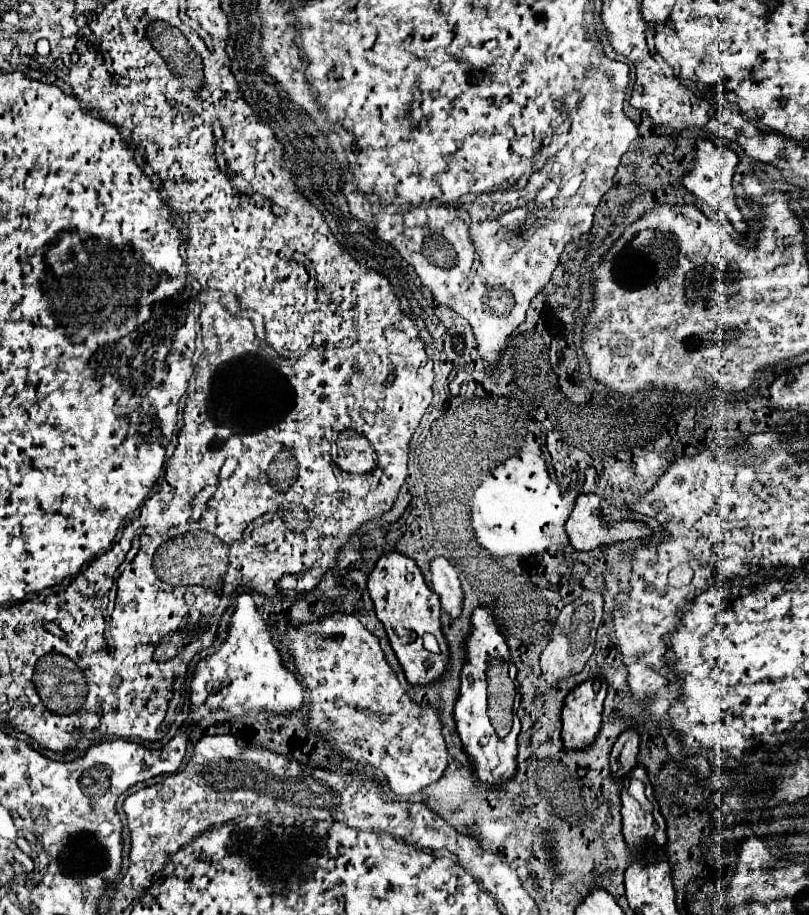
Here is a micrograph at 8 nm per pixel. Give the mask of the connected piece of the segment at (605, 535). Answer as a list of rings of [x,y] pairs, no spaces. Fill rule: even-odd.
[[[581,495],[573,507],[573,513],[569,515],[565,523],[565,531],[569,535],[569,541],[575,549],[581,551],[591,551],[597,547],[605,545],[615,545],[621,541],[631,541],[631,539],[649,539],[653,537],[653,531],[647,523],[635,521],[635,519],[623,519],[617,523],[605,523],[601,517],[601,497],[599,495]]]

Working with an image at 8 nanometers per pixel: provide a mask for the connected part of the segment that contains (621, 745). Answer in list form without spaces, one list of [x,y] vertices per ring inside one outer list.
[[[631,725],[627,727],[621,737],[615,741],[613,751],[611,751],[611,761],[613,761],[613,775],[621,779],[633,765],[637,765],[637,753],[639,753],[639,733],[637,727]]]

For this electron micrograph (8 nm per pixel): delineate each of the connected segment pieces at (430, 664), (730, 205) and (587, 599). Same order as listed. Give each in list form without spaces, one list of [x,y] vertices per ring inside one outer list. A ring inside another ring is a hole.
[[[383,553],[375,563],[373,571],[369,573],[367,589],[375,603],[375,613],[387,631],[391,647],[401,667],[405,669],[407,681],[411,685],[425,685],[431,683],[433,679],[439,679],[447,667],[447,641],[441,633],[439,621],[441,605],[437,601],[437,595],[425,585],[419,567],[403,553]],[[425,633],[435,635],[435,639],[439,641],[441,647],[439,655],[433,655],[423,647]]]
[[[697,139],[695,153],[693,153],[693,163],[691,163],[691,169],[683,175],[683,185],[691,193],[695,193],[699,199],[707,201],[713,211],[723,211],[729,217],[729,221],[733,223],[733,227],[739,233],[745,233],[747,231],[747,223],[745,223],[745,217],[739,213],[739,209],[735,205],[735,193],[731,189],[731,177],[733,177],[737,161],[739,159],[737,159],[735,151],[717,147],[711,139]]]
[[[595,589],[593,593],[581,593],[573,603],[563,607],[553,627],[551,639],[541,653],[543,679],[549,685],[555,685],[557,681],[571,677],[573,673],[579,673],[585,667],[585,663],[593,653],[595,633],[597,633],[597,627],[601,625],[601,619],[603,619],[603,593],[599,589]]]

